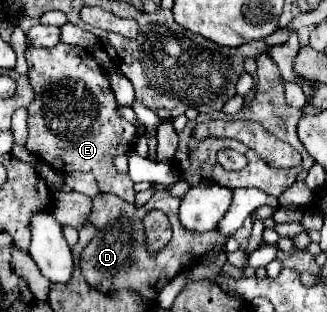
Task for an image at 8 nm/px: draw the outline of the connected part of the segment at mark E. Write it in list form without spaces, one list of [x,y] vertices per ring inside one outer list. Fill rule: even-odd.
[[[67,44],[29,48],[25,58],[29,66],[27,76],[37,92],[29,106],[27,150],[37,152],[35,156],[59,174],[93,172],[101,192],[135,202],[133,182],[125,174],[117,174],[111,164],[113,156],[131,150],[135,126],[119,114],[117,100],[109,86],[109,76],[103,68],[85,48]]]

